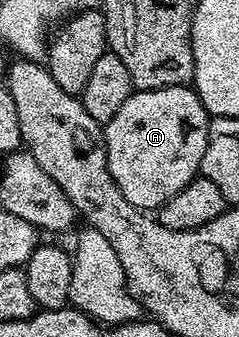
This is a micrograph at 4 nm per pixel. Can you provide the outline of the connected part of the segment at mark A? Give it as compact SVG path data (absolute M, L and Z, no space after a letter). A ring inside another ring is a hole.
M195 87L133 91L132 96L122 102L122 110L118 110L118 114L114 114L114 118L110 118L110 122L102 128L108 155L108 172L114 178L118 190L122 190L126 202L141 210L155 210L192 181L200 172L202 154L206 154L209 119L208 111Z

